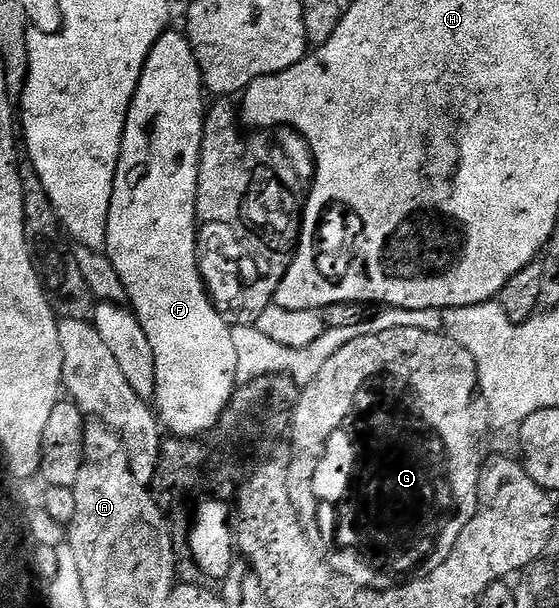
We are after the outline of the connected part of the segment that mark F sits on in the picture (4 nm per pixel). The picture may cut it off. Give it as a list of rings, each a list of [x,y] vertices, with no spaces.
[[[167,31],[157,40],[155,47],[151,47],[151,53],[147,55],[147,63],[139,75],[138,89],[134,93],[133,102],[130,103],[129,114],[125,120],[125,130],[121,140],[119,151],[119,163],[115,171],[115,183],[111,195],[111,207],[107,219],[107,239],[104,252],[109,262],[119,271],[119,279],[123,279],[123,287],[129,296],[128,304],[133,314],[139,319],[143,331],[147,331],[147,343],[151,343],[151,351],[155,355],[155,383],[157,395],[155,398],[155,412],[160,424],[172,436],[179,438],[199,438],[209,429],[216,427],[218,419],[229,406],[237,384],[237,364],[235,363],[235,343],[231,343],[231,327],[219,315],[219,311],[213,306],[209,296],[209,290],[205,282],[201,280],[201,266],[197,264],[197,180],[199,179],[199,163],[201,162],[201,140],[205,130],[205,114],[207,104],[207,90],[201,83],[199,63],[193,54],[193,48],[184,32]]]

